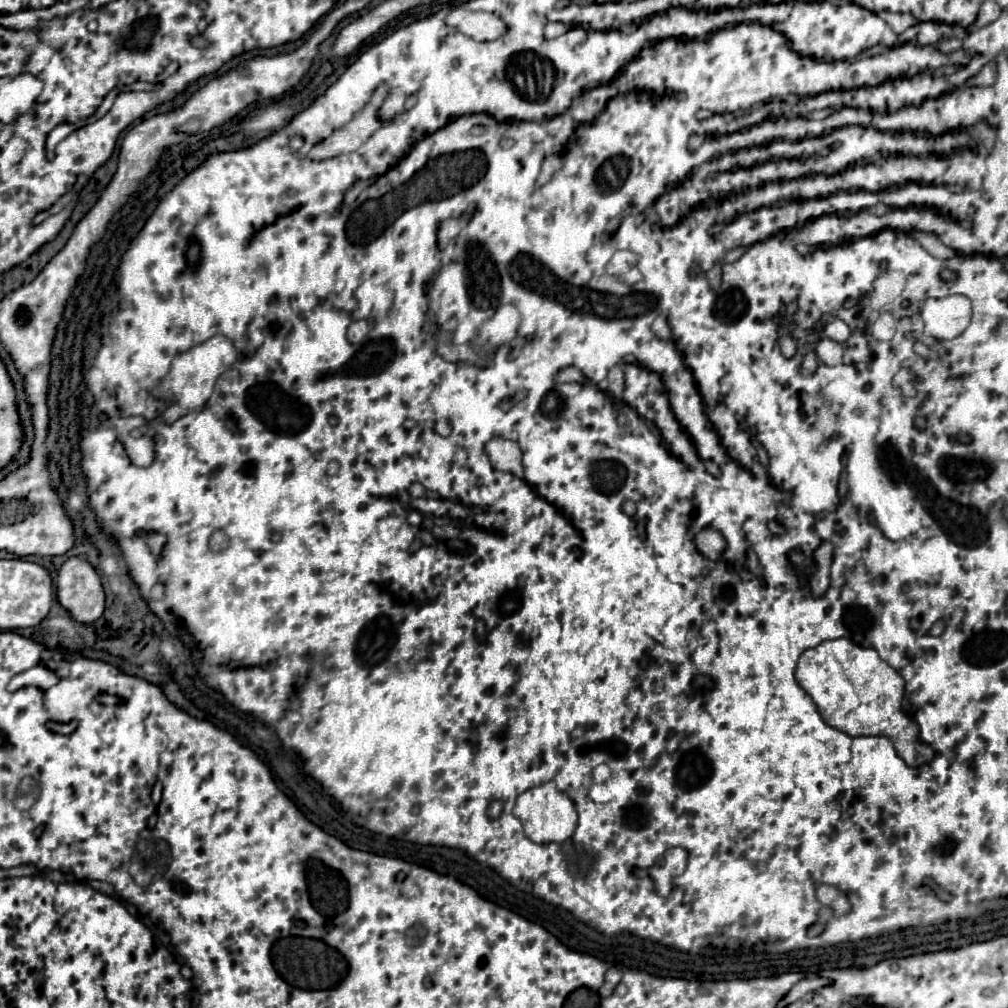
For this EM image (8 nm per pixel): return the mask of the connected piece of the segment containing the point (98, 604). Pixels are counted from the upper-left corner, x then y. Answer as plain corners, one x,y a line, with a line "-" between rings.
69,557
57,573
59,605
79,623
93,623
103,615
105,593
95,569
83,557

